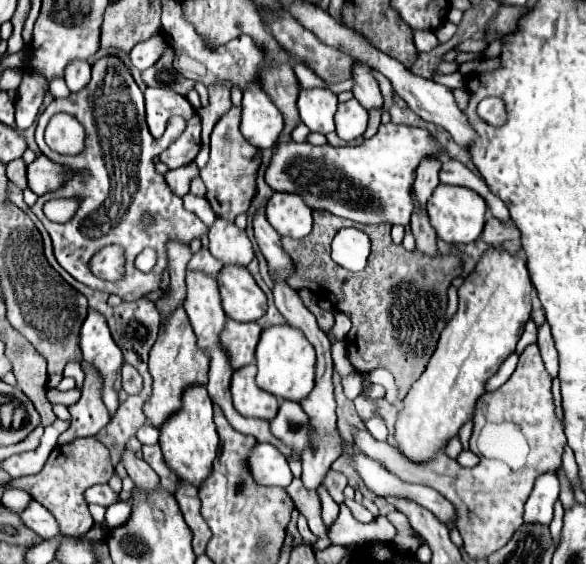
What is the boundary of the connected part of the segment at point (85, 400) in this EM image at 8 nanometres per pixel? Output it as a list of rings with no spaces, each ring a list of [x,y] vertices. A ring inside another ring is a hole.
[[[81,361],[81,367],[85,369],[85,383],[81,389],[81,399],[75,405],[69,405],[69,413],[73,417],[73,426],[63,432],[58,438],[58,445],[65,445],[77,438],[97,435],[107,423],[109,413],[107,407],[101,401],[101,377]]]

